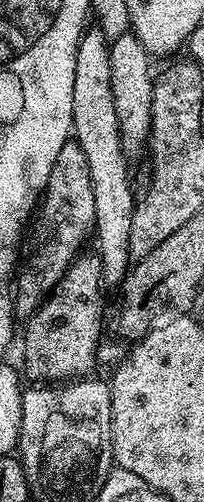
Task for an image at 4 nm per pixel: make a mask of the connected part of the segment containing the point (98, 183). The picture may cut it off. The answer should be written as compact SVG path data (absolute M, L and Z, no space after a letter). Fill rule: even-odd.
M86 26L75 53L75 93L71 93L73 110L72 138L83 149L95 193L96 254L101 257L101 282L106 288L120 288L131 266L129 242L133 220L133 183L129 180L127 153L121 144L119 113L115 113L115 97L111 97L111 61L109 44L101 28Z

